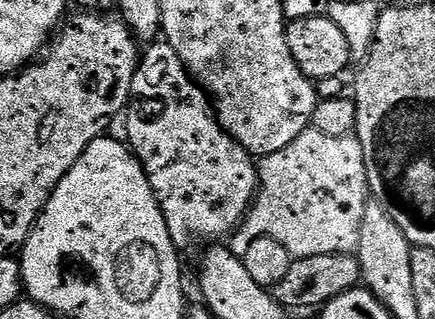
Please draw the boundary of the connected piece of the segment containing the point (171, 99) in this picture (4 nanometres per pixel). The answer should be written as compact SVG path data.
M156 41L149 47L152 48L148 52L145 50L141 54L140 61L136 65L136 72L134 73L132 100L126 111L126 116L128 115L128 136L126 136L126 142L132 148L132 153L138 162L144 167L146 177L152 186L152 192L156 195L156 200L160 202L160 208L166 217L166 225L170 229L170 237L174 241L176 248L184 249L187 243L192 243L195 239L214 239L210 241L223 240L220 239L223 235L225 237L231 236L240 227L244 221L244 216L248 213L248 208L252 206L255 200L258 190L257 160L231 133L224 130L224 126L216 119L216 112L212 110L212 101L208 92L200 88L200 84L189 75L187 69L182 65L178 53L174 53L174 49L169 43L167 41Z

